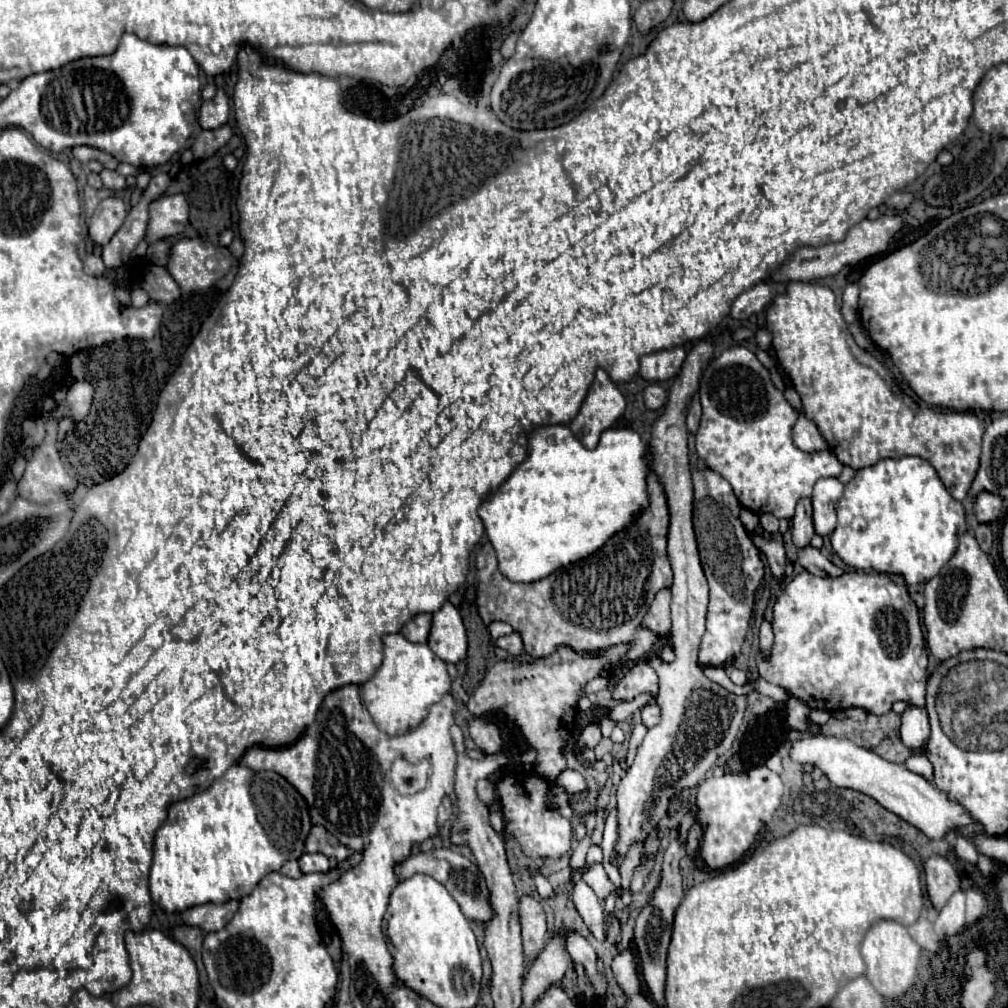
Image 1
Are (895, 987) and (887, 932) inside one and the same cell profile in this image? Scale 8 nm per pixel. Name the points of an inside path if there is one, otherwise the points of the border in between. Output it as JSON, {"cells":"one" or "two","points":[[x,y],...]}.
{"cells":"one","points":[[891,960]]}

